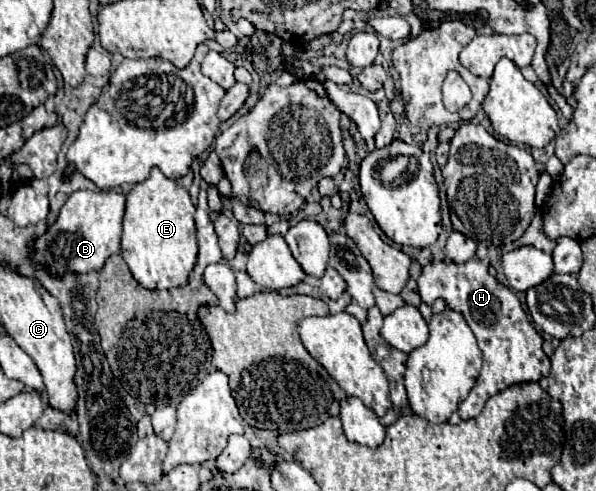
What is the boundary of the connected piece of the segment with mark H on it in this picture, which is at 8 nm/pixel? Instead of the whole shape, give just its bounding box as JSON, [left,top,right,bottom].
[417,260,551,420]

